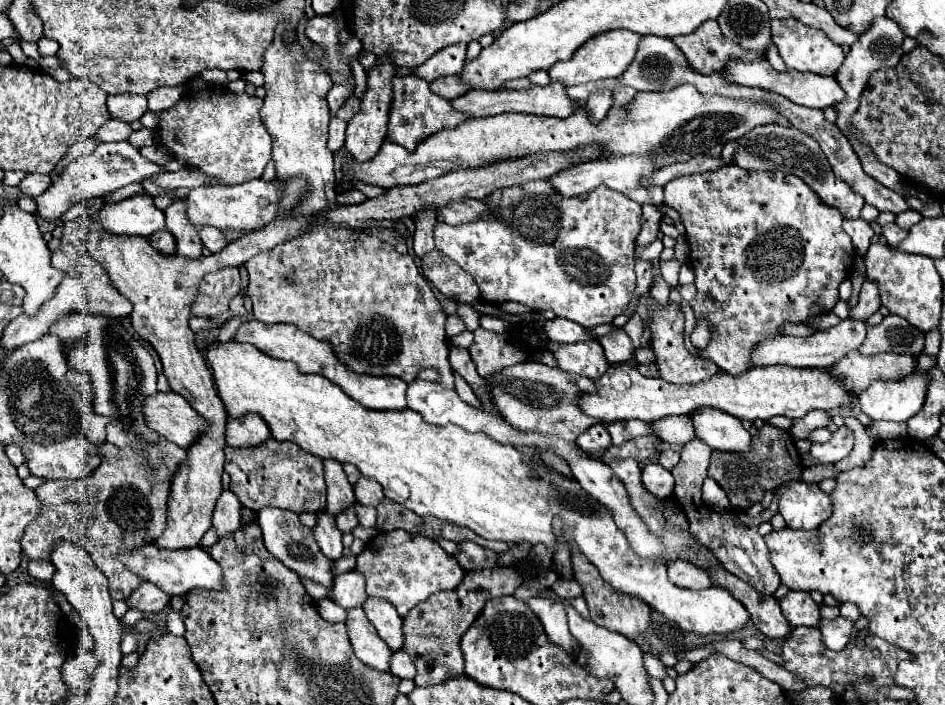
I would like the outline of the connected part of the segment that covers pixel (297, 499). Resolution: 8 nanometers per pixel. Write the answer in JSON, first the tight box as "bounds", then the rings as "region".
{"bounds":[225,437,327,513],"region":[[[269,437],[257,447],[225,447],[225,471],[231,477],[231,491],[237,495],[241,505],[255,513],[263,507],[279,507],[293,513],[315,513],[325,507],[327,487],[323,479],[323,461],[291,441],[277,441]]]}

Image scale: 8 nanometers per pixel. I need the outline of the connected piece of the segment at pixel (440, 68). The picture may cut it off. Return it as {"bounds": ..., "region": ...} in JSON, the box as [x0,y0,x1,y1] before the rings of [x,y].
{"bounds":[413,43,465,83],"region":[[[457,43],[457,45],[449,45],[441,51],[437,51],[433,55],[433,59],[425,61],[425,65],[415,67],[413,75],[431,83],[439,77],[461,73],[463,65],[465,65],[465,43]]]}

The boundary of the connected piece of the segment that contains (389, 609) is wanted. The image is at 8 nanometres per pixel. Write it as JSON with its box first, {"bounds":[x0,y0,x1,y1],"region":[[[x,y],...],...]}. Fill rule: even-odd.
{"bounds":[363,597,403,651],"region":[[[367,597],[363,611],[371,625],[377,629],[379,637],[391,647],[391,651],[399,651],[403,647],[403,619],[397,615],[395,607],[385,599]]]}

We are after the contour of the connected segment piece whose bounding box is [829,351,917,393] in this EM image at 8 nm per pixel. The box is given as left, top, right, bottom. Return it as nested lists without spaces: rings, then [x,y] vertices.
[[[849,351],[841,359],[841,363],[835,363],[829,371],[833,375],[843,375],[845,385],[853,393],[861,393],[865,387],[869,387],[873,381],[889,381],[889,379],[903,379],[905,375],[911,375],[917,367],[917,357],[915,355],[897,355],[897,353],[877,353],[877,355],[861,355],[859,351]]]

